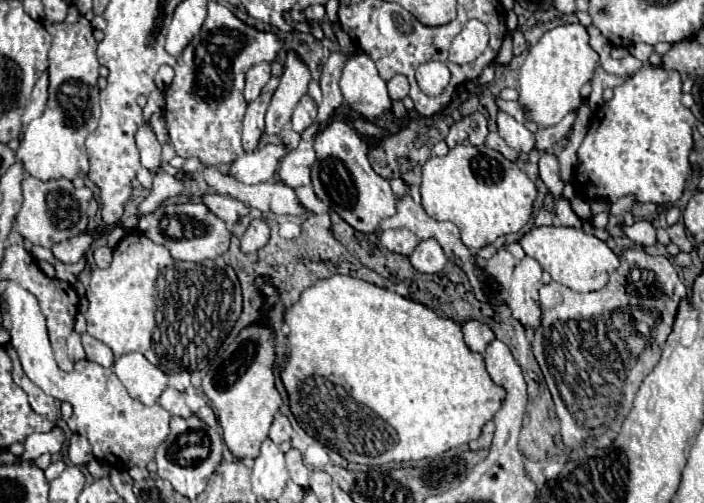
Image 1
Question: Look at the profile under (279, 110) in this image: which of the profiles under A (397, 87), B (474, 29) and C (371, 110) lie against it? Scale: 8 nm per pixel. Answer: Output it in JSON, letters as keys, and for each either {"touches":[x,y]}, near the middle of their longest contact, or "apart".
{"A":"apart","B":"apart","C":"apart"}

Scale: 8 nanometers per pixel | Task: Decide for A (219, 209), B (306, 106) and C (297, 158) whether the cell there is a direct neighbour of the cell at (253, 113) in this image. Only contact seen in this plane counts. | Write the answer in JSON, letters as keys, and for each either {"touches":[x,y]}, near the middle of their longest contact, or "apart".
{"A":"apart","B":"apart","C":"apart"}

